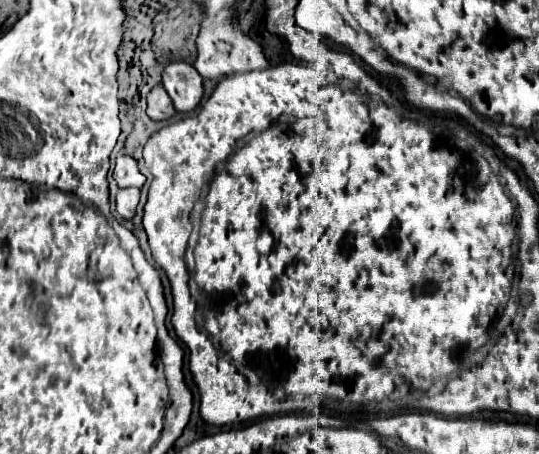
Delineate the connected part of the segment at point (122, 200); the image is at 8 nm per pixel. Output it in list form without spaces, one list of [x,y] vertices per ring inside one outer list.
[[[120,189],[116,197],[116,211],[124,219],[132,219],[136,215],[138,201],[140,201],[140,189]]]

